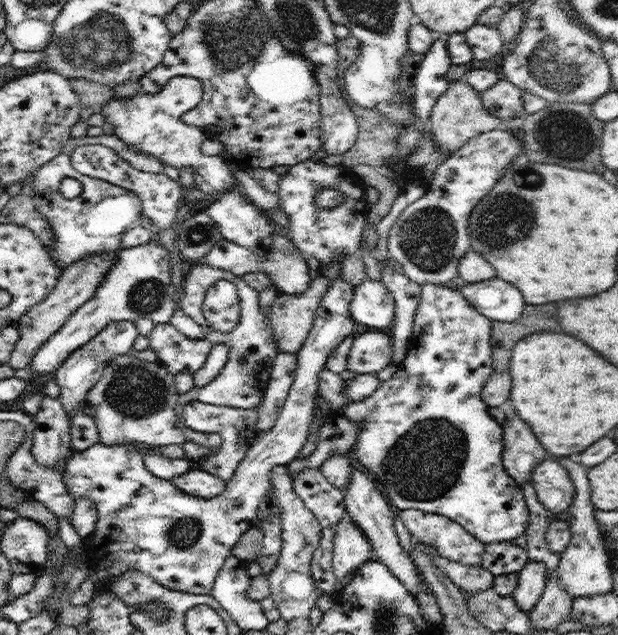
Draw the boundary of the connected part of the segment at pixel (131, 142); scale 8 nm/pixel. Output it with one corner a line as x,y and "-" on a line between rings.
172,77
155,94
136,94
128,99
110,99
100,107
104,121
114,126
113,134
118,136
128,148
134,148
144,154
152,154
165,165
182,167
192,166
204,178
206,186
213,192
224,192
239,187
240,180
220,155
207,156
200,151
200,145
206,140
202,127
186,124
181,118
185,112
198,106
203,96
200,80
190,77

